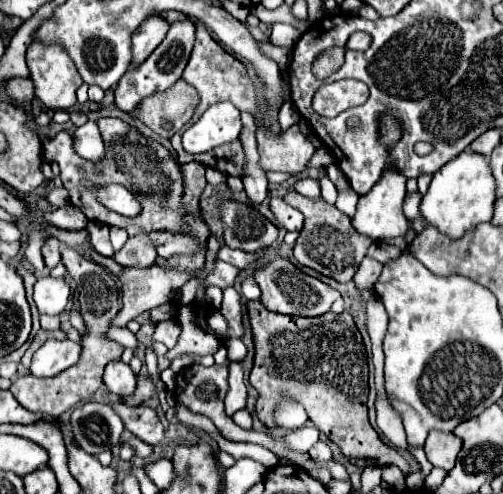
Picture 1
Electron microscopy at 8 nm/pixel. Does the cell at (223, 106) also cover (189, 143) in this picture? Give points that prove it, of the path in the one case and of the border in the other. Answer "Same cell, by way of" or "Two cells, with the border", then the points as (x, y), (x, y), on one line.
Same cell, by way of (205, 130)

